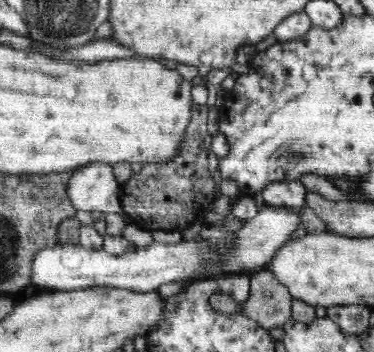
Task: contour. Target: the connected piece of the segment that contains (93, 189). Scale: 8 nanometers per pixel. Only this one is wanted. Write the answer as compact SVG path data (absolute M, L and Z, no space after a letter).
M91 164L73 171L66 190L77 211L124 214L112 165Z

